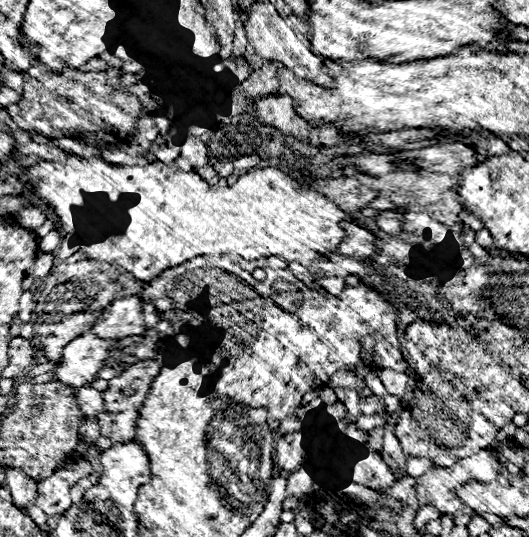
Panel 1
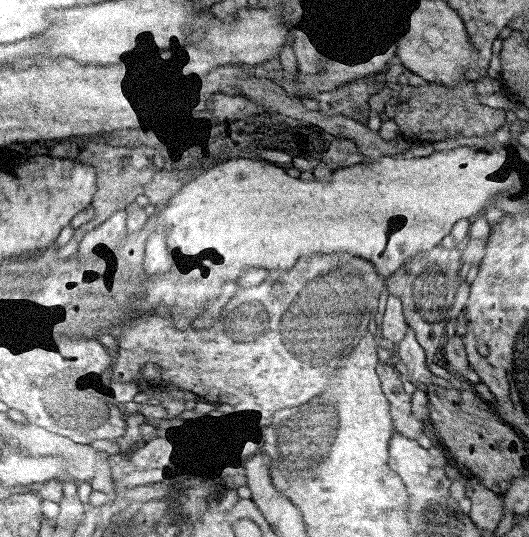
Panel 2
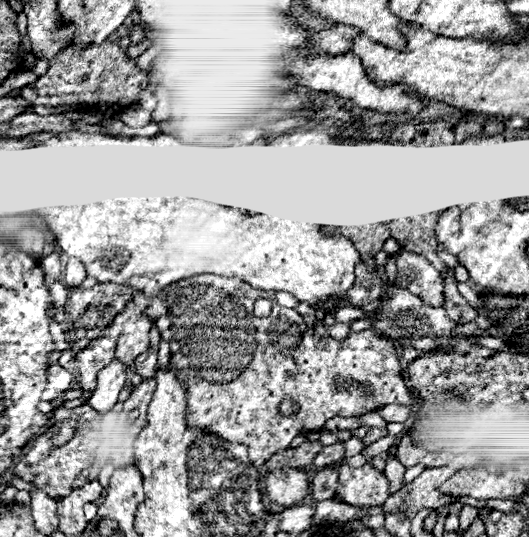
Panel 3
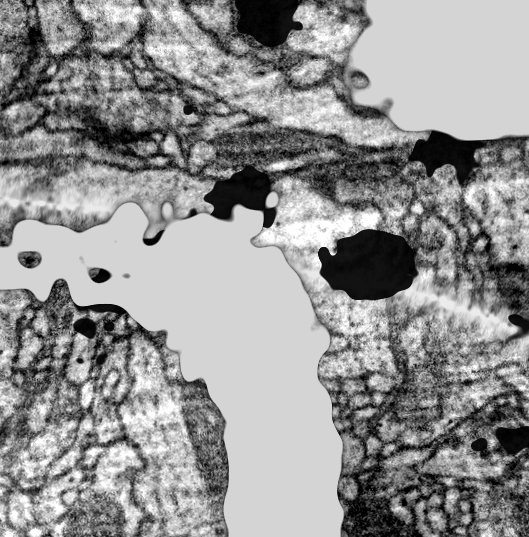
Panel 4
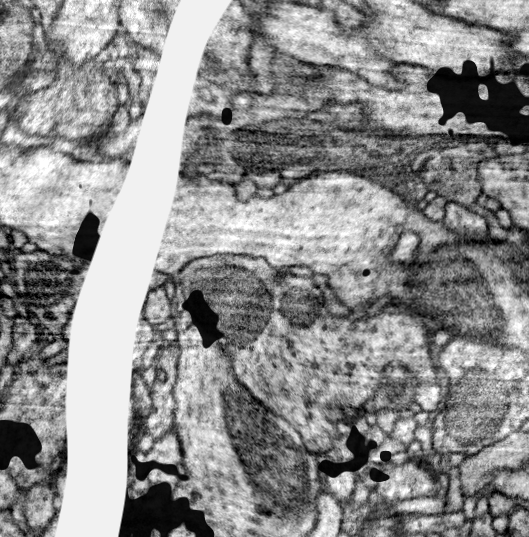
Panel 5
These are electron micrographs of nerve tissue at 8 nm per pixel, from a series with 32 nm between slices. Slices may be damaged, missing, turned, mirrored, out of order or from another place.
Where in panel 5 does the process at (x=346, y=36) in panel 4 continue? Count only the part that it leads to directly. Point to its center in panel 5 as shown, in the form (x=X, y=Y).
(x=302, y=33)

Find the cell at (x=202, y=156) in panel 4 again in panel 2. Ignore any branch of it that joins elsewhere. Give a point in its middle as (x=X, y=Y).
(x=341, y=153)

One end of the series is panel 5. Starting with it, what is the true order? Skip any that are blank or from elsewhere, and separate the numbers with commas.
5, 2, 1, 3, 4

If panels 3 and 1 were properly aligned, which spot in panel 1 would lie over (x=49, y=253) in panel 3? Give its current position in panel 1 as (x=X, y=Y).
(x=51, y=228)

